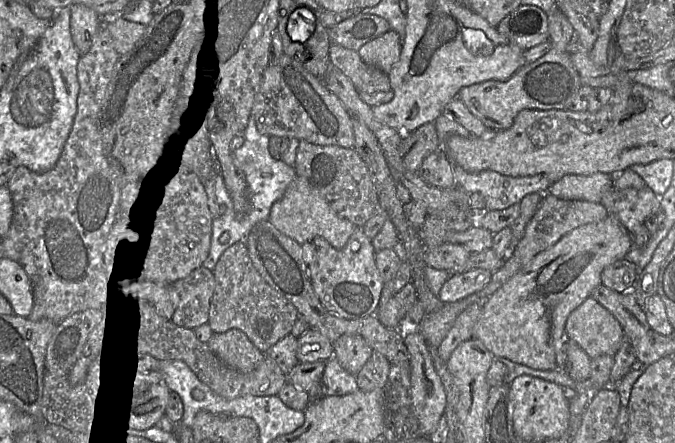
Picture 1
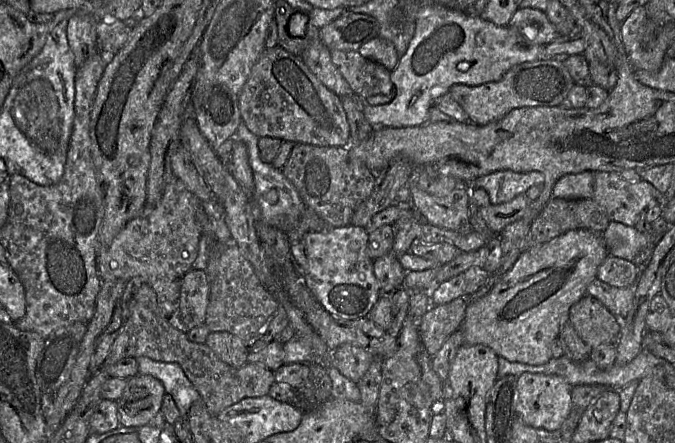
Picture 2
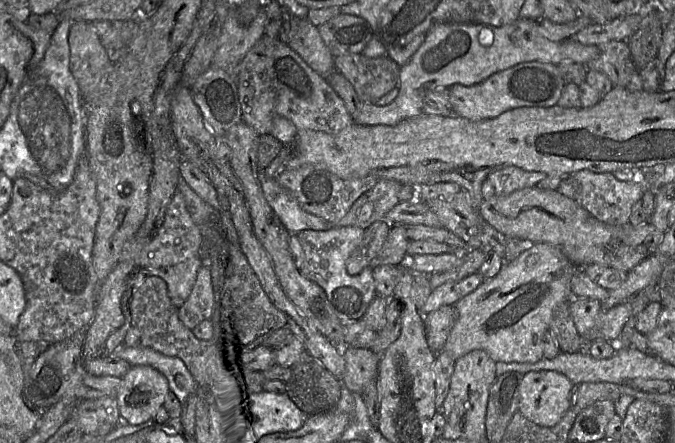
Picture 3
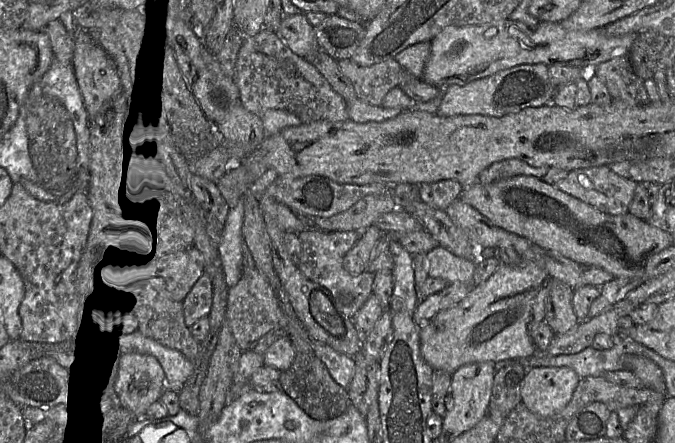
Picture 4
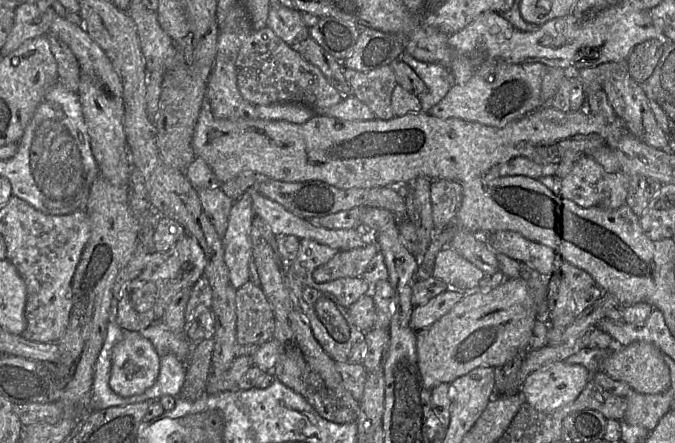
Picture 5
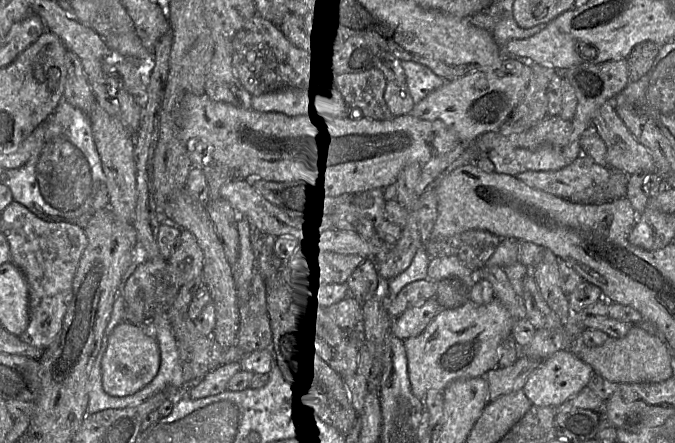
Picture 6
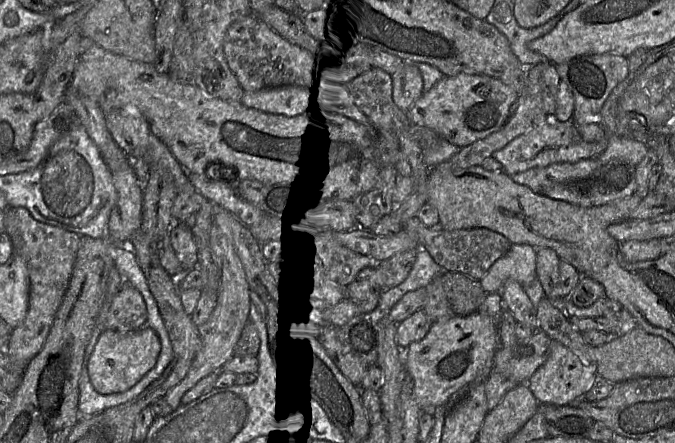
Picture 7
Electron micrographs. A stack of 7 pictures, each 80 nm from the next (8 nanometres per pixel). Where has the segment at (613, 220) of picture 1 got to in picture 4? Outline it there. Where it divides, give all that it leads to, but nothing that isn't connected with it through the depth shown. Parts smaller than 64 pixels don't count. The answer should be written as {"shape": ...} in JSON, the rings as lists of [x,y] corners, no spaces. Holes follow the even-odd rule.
{"shape":[[[533,262],[524,267],[500,263],[497,271],[472,290],[454,306],[439,311],[420,328],[420,351],[423,359],[434,369],[452,375],[459,367],[474,362],[498,362],[529,358],[537,352],[535,329],[545,320],[546,298],[552,278],[544,268]]]}

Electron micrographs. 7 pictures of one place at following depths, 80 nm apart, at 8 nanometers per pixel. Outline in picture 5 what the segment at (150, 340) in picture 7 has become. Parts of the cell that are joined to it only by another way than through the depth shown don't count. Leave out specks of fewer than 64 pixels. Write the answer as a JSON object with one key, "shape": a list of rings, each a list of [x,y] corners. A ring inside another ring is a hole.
{"shape":[[[139,331],[125,332],[113,347],[110,388],[119,396],[141,394],[157,380],[160,355]]]}

